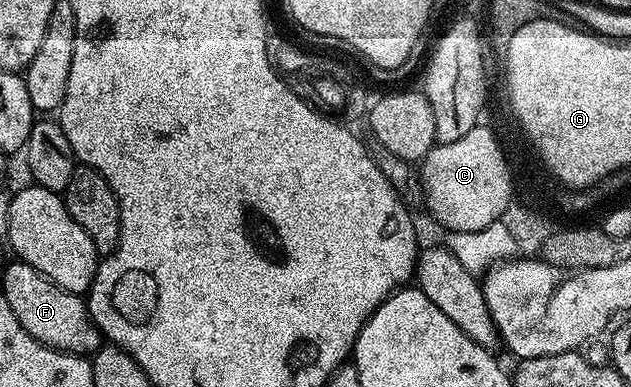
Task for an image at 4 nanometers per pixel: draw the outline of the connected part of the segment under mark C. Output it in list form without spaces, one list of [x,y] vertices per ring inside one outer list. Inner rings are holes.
[[[480,123],[469,131],[469,135],[461,135],[456,141],[445,141],[436,144],[435,148],[421,162],[421,193],[427,197],[427,205],[431,213],[444,225],[444,230],[481,231],[481,227],[489,227],[489,223],[500,220],[505,210],[513,204],[511,197],[511,169],[507,166],[507,157],[495,138],[491,129]]]

